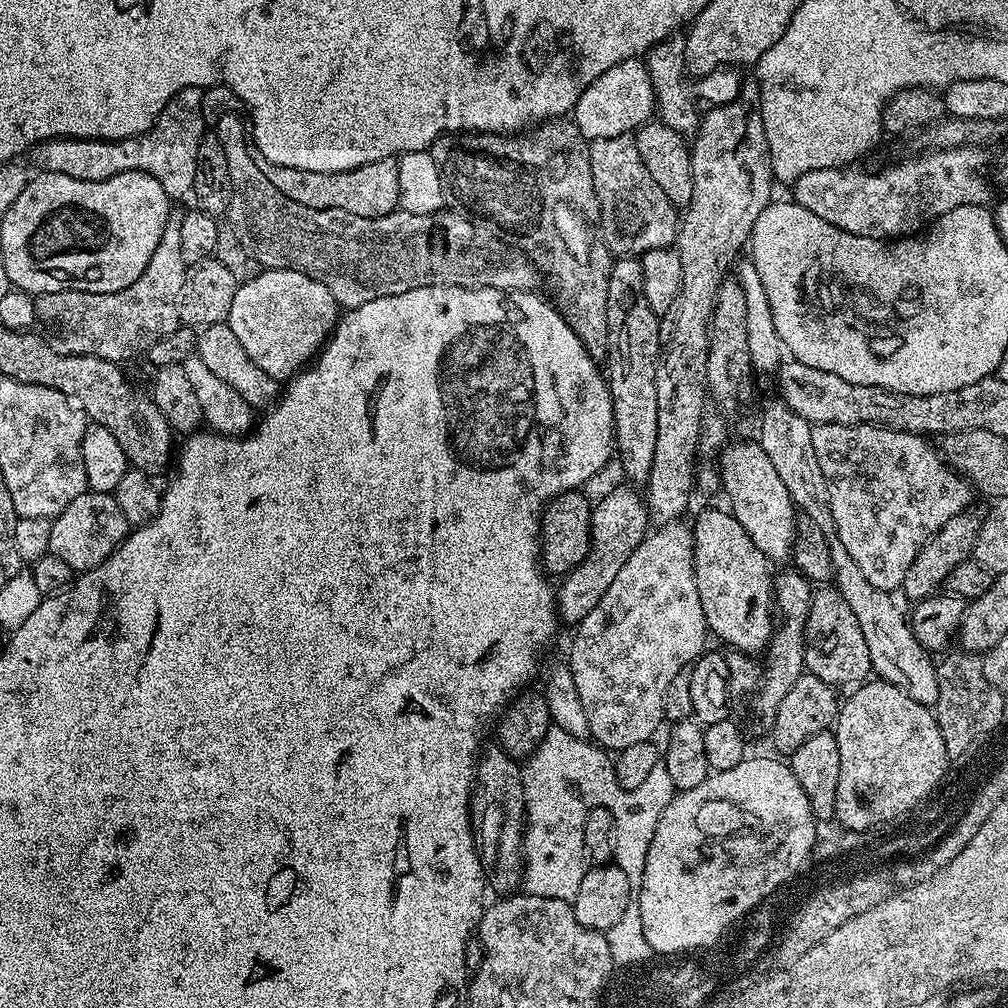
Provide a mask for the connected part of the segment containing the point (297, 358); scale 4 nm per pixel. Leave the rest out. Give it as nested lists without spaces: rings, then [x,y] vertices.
[[[270,268],[237,285],[226,323],[250,360],[277,382],[284,382],[319,355],[339,317],[339,304],[322,282],[301,271]]]

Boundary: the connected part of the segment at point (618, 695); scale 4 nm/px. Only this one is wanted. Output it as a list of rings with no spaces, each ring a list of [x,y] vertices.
[[[677,522],[661,524],[649,531],[634,554],[626,558],[626,566],[618,570],[614,582],[606,586],[606,594],[598,598],[598,606],[575,625],[574,632],[576,637],[566,663],[572,671],[582,710],[586,710],[591,739],[605,750],[619,750],[634,746],[634,742],[652,740],[660,724],[665,723],[662,697],[666,686],[670,686],[674,674],[685,671],[705,651],[704,636],[709,635],[694,579],[691,527]]]

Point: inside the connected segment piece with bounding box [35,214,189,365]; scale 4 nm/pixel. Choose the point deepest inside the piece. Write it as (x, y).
(115, 327)

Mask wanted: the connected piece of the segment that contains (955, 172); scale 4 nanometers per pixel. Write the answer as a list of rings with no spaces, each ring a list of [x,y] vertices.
[[[965,146],[931,151],[925,156],[904,160],[901,164],[888,164],[877,172],[867,172],[866,169],[860,168],[861,166],[810,170],[810,174],[802,174],[802,178],[798,178],[791,185],[790,191],[793,192],[791,195],[797,204],[810,210],[810,214],[818,214],[818,218],[826,218],[830,226],[838,226],[862,238],[887,241],[919,233],[942,214],[950,214],[950,210],[958,210],[958,206],[989,203],[992,188],[988,185],[988,176],[984,173],[984,167],[987,164],[989,167],[990,156],[988,160],[987,154],[984,153],[987,151],[983,147]]]

